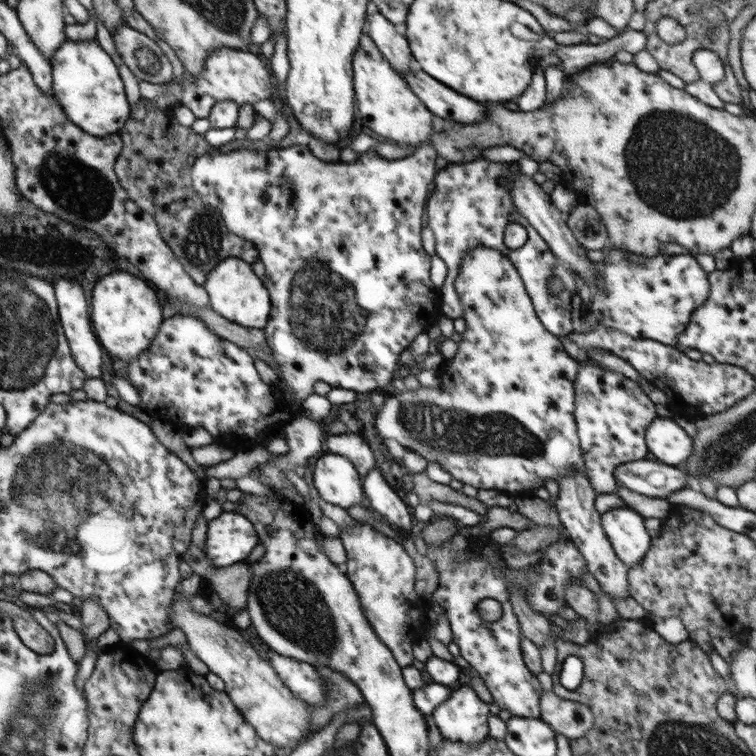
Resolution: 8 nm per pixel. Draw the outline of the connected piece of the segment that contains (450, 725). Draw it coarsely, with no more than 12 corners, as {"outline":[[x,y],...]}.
{"outline":[[470,685],[431,714],[442,738],[477,746],[489,737],[489,704]]}

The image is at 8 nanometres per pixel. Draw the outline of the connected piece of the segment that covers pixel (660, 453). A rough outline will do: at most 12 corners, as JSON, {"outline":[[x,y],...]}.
{"outline":[[668,417],[648,426],[645,441],[674,467],[690,456],[693,438]]}

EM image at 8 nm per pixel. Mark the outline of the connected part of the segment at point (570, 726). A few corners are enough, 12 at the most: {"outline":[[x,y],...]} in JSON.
{"outline":[[543,691],[541,719],[565,740],[593,728],[589,706]]}

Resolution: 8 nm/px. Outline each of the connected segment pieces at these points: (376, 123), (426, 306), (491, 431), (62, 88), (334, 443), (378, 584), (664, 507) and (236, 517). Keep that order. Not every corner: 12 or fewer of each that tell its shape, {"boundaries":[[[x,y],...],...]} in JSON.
{"boundaries":[[[362,33],[353,56],[363,124],[428,143],[432,113]],[[436,149],[199,156],[303,401],[381,392],[439,319]],[[474,247],[438,388],[376,430],[456,480],[585,474],[577,359],[517,268]],[[67,39],[53,94],[92,136],[120,133],[132,108],[98,41]],[[358,434],[330,435],[328,453],[345,456],[360,480],[375,468],[370,446]],[[320,500],[376,636],[404,668],[429,609],[404,544]],[[616,481],[615,493],[644,518],[663,520],[672,504]],[[223,511],[207,527],[216,568],[244,562],[259,544],[252,522]]]}

